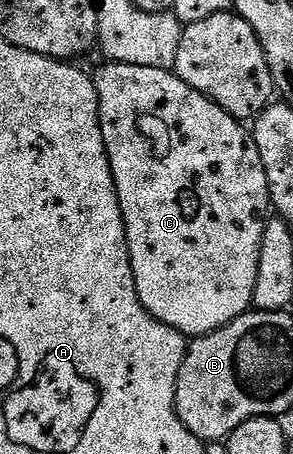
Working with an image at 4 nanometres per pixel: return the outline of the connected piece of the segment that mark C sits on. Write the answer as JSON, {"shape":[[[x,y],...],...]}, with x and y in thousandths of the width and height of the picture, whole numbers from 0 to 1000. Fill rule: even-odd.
{"shape":[[[358,139],[334,161],[314,163],[324,200],[338,218],[338,271],[352,289],[352,315],[365,324],[365,350],[379,385],[392,394],[392,421],[406,430],[406,456],[427,493],[433,544],[447,588],[461,606],[461,641],[488,676],[529,703],[570,720],[631,736],[635,744],[689,742],[720,729],[761,722],[802,700],[863,681],[870,615],[884,606],[884,562],[898,535],[904,491],[925,469],[911,377],[898,377],[898,350],[870,324],[853,286],[826,269],[802,264],[761,236],[747,236],[706,209],[666,200],[601,159],[543,148],[474,148],[433,139]]]}

